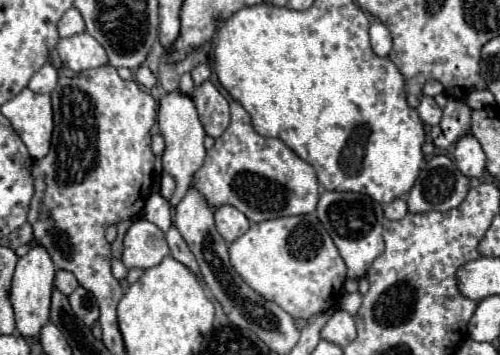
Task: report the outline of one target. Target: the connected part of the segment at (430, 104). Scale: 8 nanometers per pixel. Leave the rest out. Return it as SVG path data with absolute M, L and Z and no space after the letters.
M423 95L423 97L421 97L421 103L419 103L419 107L417 107L417 111L419 111L421 121L427 123L427 125L437 125L437 123L441 121L441 109L439 109L439 105L435 103L433 97Z

